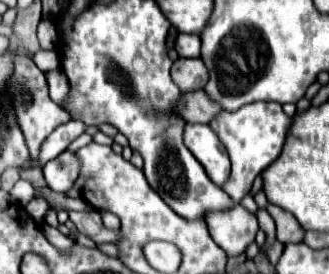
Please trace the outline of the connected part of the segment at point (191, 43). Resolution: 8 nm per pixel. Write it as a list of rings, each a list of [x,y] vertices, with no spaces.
[[[179,34],[175,50],[183,58],[199,58],[201,56],[201,38],[197,34]]]

